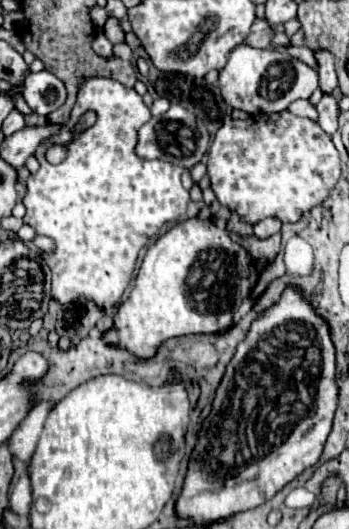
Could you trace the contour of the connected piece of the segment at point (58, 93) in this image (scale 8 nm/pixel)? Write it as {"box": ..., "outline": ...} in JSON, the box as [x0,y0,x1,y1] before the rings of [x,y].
{"box":[22,70,66,116],"outline":[[[42,70],[36,74],[28,74],[28,78],[24,80],[22,96],[36,114],[48,116],[64,104],[66,88],[54,74]]]}

